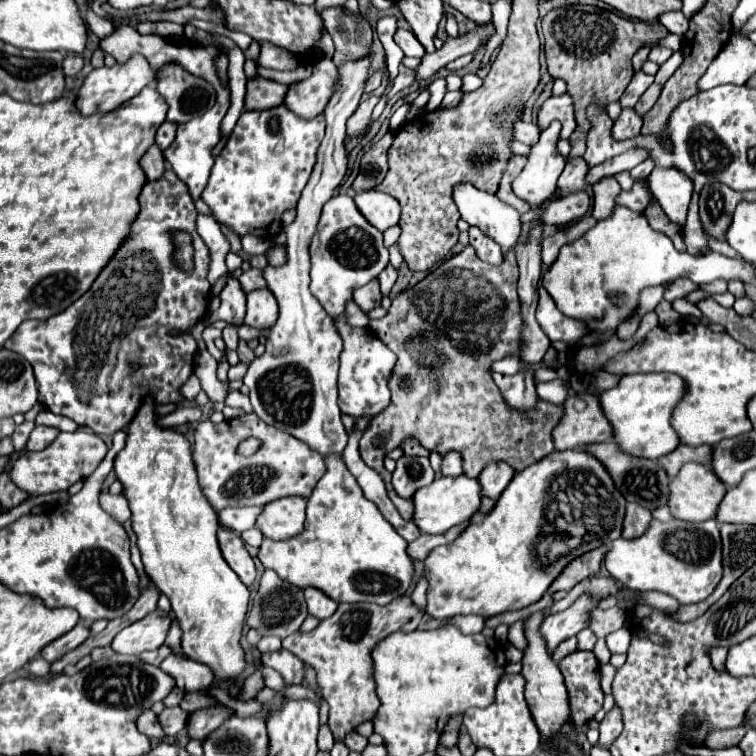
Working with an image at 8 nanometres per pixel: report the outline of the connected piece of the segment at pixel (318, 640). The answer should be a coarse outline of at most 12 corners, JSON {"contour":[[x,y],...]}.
{"contour":[[409,595],[345,603],[283,647],[317,671],[335,741],[377,711],[373,647],[415,631]]}

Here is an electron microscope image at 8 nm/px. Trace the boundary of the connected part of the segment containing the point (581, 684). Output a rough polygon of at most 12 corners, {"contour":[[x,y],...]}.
{"contour":[[591,651],[559,663],[571,719],[581,727],[603,707]]}

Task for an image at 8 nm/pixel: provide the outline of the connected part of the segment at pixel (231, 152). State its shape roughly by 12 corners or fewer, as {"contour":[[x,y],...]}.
{"contour":[[243,111],[203,201],[273,239],[295,209],[325,115]]}

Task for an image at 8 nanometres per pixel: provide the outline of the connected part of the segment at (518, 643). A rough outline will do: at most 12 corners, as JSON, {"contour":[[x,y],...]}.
{"contour":[[523,621],[511,625],[509,641],[519,651],[527,649]]}

